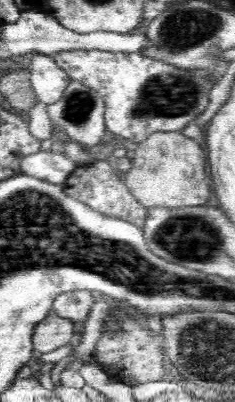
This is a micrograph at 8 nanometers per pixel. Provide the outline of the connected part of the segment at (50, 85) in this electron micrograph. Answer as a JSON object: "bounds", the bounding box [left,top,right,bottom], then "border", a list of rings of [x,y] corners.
{"bounds":[27,53,71,105],"border":[[[33,53],[27,70],[38,100],[45,105],[58,102],[70,84],[71,78],[56,64],[53,55]]]}

